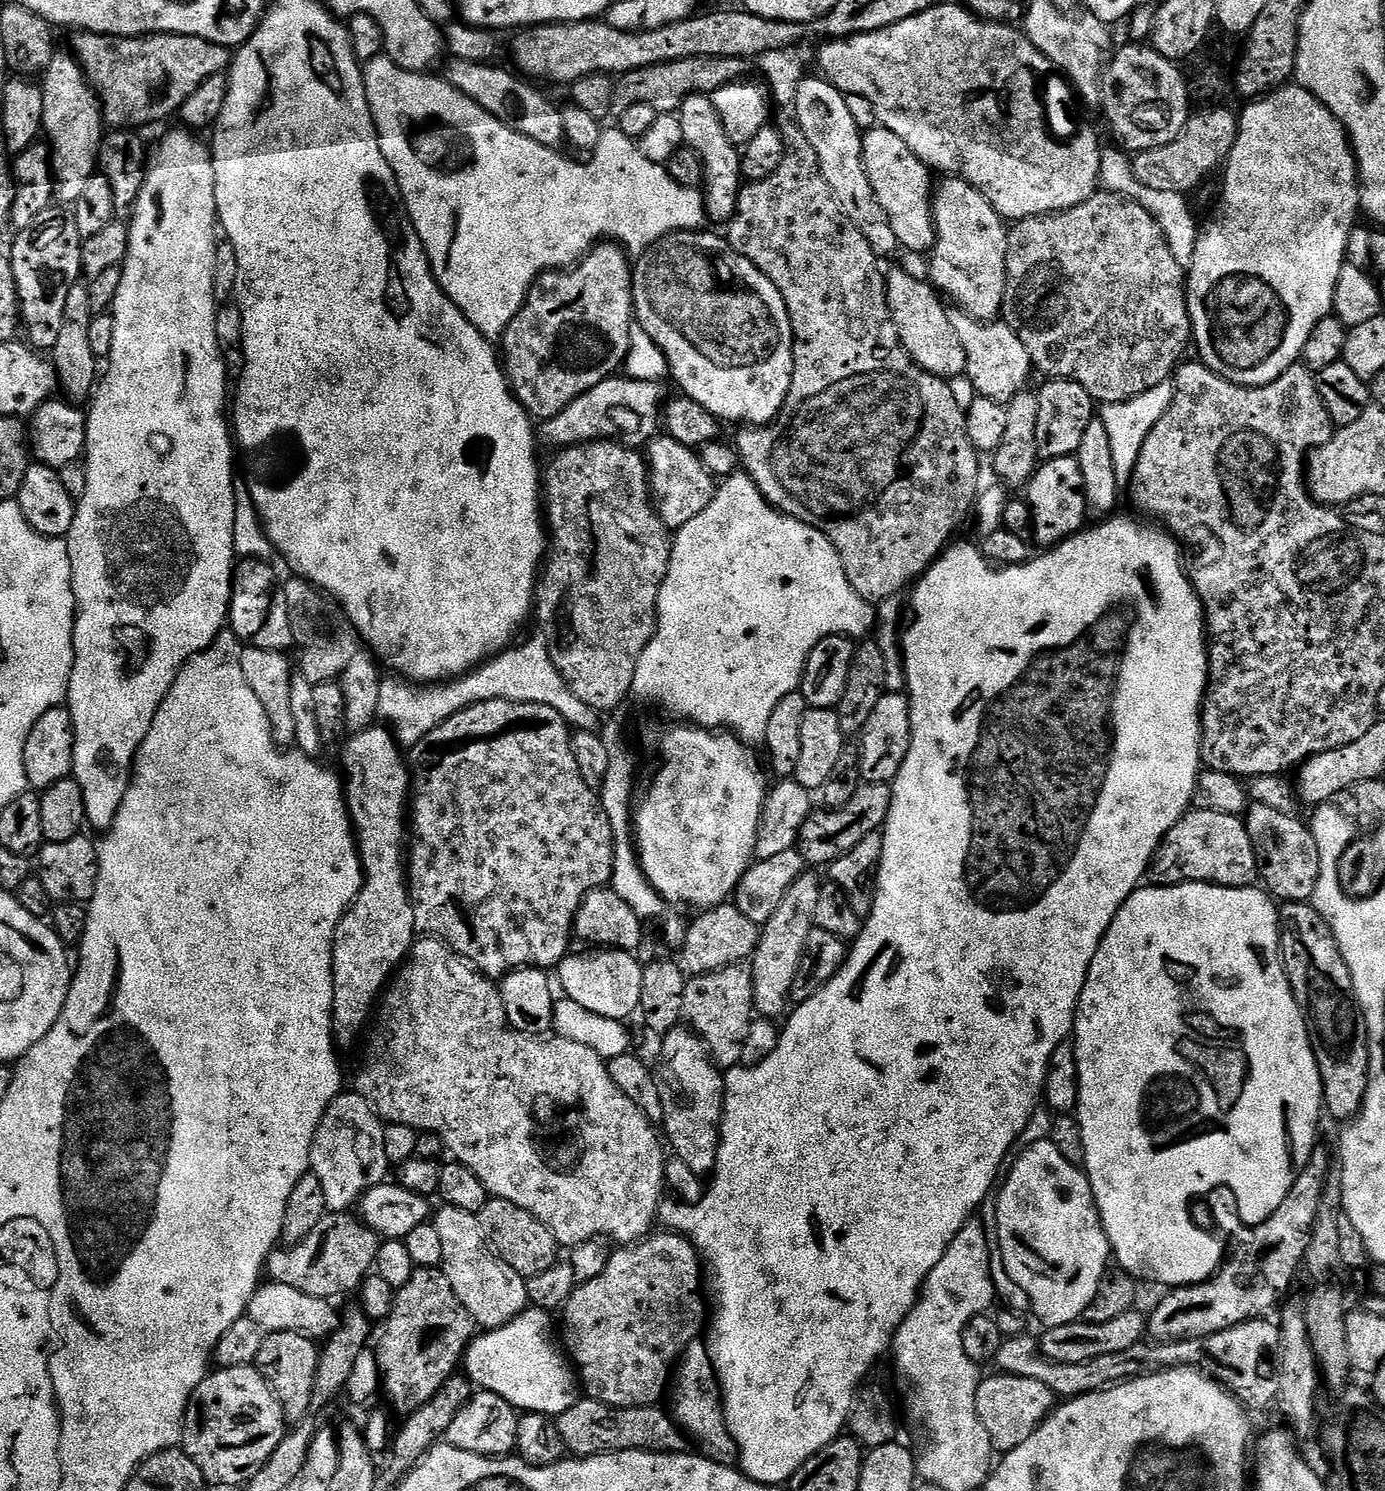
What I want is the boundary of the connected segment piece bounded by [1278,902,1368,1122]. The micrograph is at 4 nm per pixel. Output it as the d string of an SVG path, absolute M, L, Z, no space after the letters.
M1285 903L1278 912L1280 959L1304 1015L1310 1046L1324 1087L1324 1108L1341 1122L1360 1110L1368 1085L1368 1035L1338 942L1311 903Z

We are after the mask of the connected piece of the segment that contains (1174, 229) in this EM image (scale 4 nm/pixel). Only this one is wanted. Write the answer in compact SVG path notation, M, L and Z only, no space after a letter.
M1119 147L1103 149L1100 158L1099 187L1116 196L1126 196L1129 200L1136 200L1158 222L1166 238L1166 246L1170 246L1170 254L1174 254L1174 262L1182 269L1188 269L1194 262L1194 246L1198 235L1198 220L1188 205L1189 197L1183 192L1172 190L1150 190L1150 186L1142 186L1132 170L1132 160L1127 151Z

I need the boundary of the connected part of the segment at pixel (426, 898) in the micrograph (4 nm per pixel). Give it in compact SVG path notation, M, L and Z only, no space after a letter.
M491 700L490 702L478 702L478 706L470 706L442 722L422 742L417 744L410 756L410 839L406 844L406 883L408 885L408 897L412 900L412 909L416 919L416 927L421 933L429 937L443 940L451 946L460 956L463 956L469 964L473 965L478 972L483 972L489 978L503 978L514 968L543 968L552 970L559 965L565 956L569 955L571 944L574 944L574 929L576 926L576 915L582 906L582 902L588 894L596 888L603 888L611 885L612 871L614 870L614 834L610 830L610 818L606 818L606 810L602 806L597 789L592 788L584 781L582 774L578 770L578 762L574 758L574 746L572 745L573 729L558 714L558 710L551 709L550 706L523 704L522 702L506 702L505 700Z

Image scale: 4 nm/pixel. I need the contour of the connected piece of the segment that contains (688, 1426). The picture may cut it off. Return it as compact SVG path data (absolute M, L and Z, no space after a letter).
M703 1339L695 1340L691 1346L684 1349L684 1355L680 1357L674 1372L674 1387L671 1392L672 1400L676 1403L676 1410L674 1409L676 1423L695 1443L697 1440L704 1447L701 1448L703 1455L719 1464L735 1465L738 1460L736 1443L726 1426L720 1383L710 1362L707 1343Z

